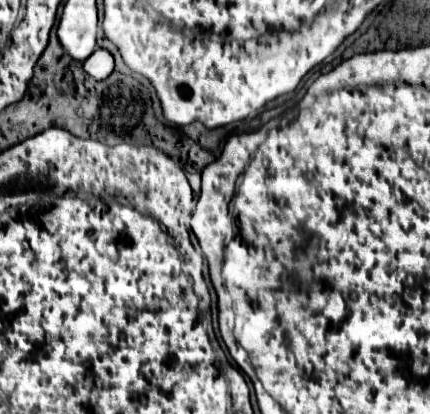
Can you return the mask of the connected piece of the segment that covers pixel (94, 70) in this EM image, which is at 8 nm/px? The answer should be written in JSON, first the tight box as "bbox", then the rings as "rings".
{"bbox":[84,48,114,80],"rings":[[[96,48],[94,54],[84,60],[84,70],[96,80],[104,80],[114,70],[114,56],[104,48]]]}

